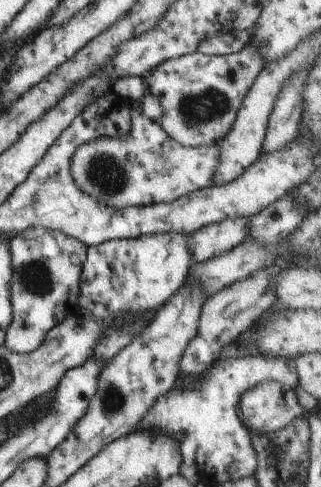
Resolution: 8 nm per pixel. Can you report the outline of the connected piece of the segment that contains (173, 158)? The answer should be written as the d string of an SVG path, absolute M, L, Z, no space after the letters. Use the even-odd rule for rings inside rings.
M149 92L131 100L130 130L119 137L103 136L78 145L71 154L69 169L74 184L99 204L121 210L131 206L141 207L151 204L166 204L182 195L211 185L218 156L218 141L208 146L182 146L166 135L162 128L163 108L158 99Z

